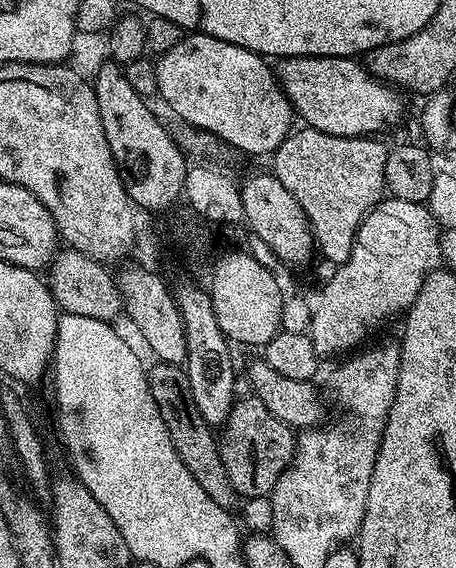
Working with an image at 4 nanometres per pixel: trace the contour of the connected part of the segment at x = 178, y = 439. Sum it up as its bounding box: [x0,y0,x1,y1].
[147,361,239,509]

